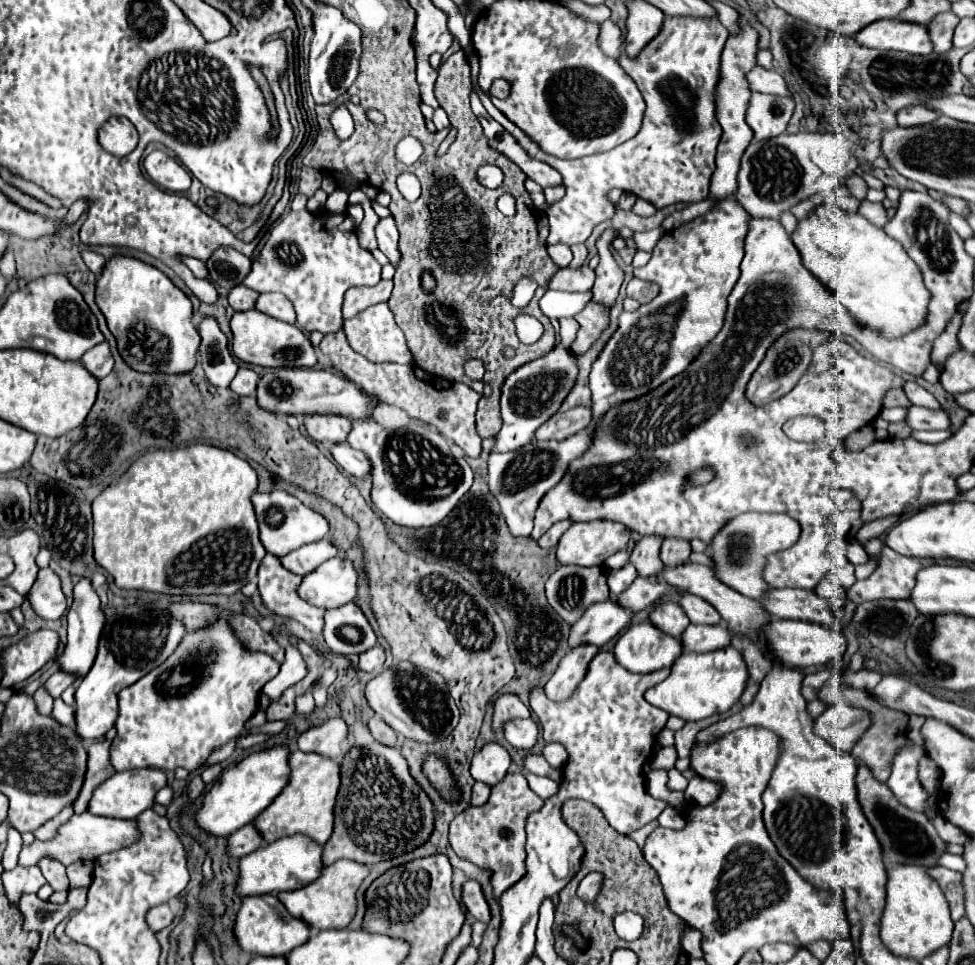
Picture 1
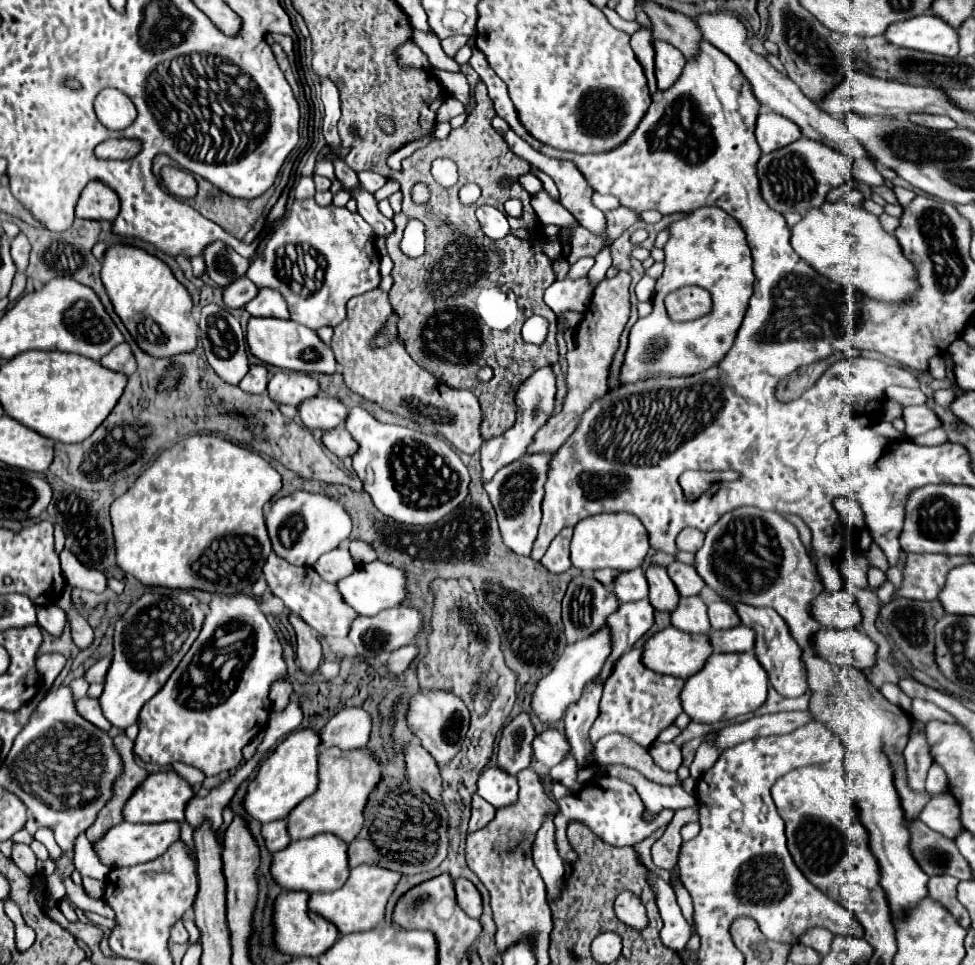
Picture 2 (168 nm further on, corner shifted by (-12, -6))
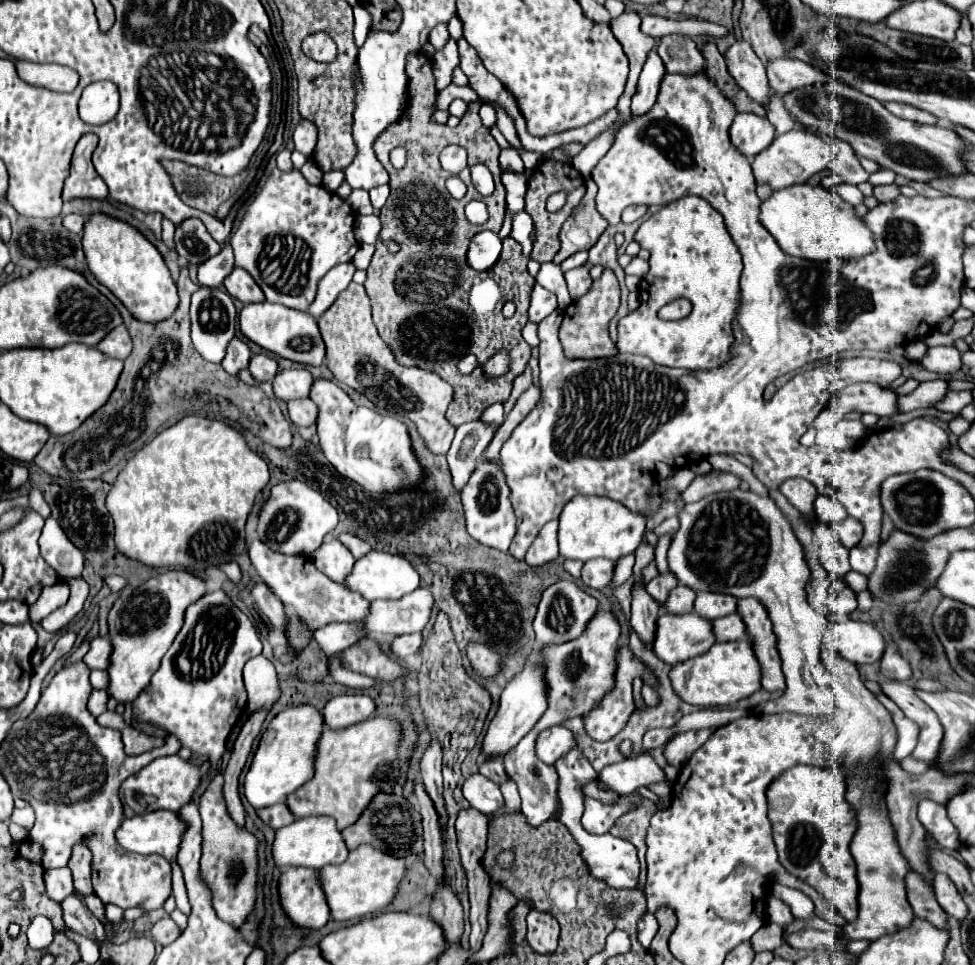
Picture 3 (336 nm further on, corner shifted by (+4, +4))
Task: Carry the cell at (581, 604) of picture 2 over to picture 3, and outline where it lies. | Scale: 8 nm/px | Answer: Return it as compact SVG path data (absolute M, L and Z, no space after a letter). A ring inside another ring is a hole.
M558 580L552 584L538 604L538 614L534 618L534 632L536 632L536 644L564 644L574 638L578 638L588 620L596 614L598 600L590 594L586 594L582 588L578 588L572 580Z

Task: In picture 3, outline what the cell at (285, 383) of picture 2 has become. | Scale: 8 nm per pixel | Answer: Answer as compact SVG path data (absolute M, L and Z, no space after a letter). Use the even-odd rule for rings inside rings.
M256 354L252 356L250 360L250 366L248 366L250 374L258 380L258 382L272 382L274 376L278 374L280 366L274 358L270 358L268 354Z

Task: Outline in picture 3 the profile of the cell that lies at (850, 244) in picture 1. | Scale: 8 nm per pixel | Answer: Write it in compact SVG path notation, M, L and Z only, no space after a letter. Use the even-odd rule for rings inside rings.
M798 184L774 192L762 202L760 220L788 256L806 258L812 262L830 262L860 260L876 252L874 236L868 226L864 226L864 220L854 214L854 206L824 186Z

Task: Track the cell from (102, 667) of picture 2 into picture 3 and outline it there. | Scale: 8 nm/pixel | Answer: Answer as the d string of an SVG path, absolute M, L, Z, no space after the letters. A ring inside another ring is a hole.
M98 636L90 642L90 650L84 656L84 664L90 670L106 670L110 664L110 652L112 652L112 644L110 640L104 636Z

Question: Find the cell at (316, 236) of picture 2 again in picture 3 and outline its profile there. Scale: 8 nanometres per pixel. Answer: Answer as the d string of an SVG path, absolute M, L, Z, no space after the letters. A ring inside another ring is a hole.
M276 168L266 180L264 188L246 202L244 211L238 230L230 236L230 246L236 256L236 266L250 272L268 302L306 312L316 298L322 276L336 264L350 262L358 250L358 242L352 234L356 220L354 210L334 192L326 192L322 186L308 184L298 170L280 172Z

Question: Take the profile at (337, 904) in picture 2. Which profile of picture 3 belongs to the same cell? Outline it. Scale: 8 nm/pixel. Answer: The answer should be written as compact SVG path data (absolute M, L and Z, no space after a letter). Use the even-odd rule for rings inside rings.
M360 846L352 850L342 864L322 868L318 872L318 880L322 892L326 894L330 916L338 922L346 922L382 910L394 898L396 886L404 878L404 872L406 872L406 860L388 856L384 852L376 852L376 848Z

